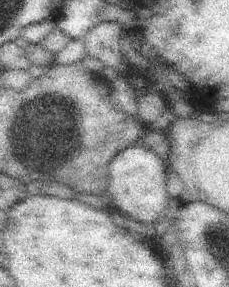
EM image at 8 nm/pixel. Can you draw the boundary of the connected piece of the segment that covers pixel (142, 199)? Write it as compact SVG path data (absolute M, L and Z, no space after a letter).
M140 139L129 148L121 150L109 166L110 207L127 214L133 220L147 225L155 225L159 220L170 220L173 205L168 196L169 162L161 160L155 150L148 148Z

